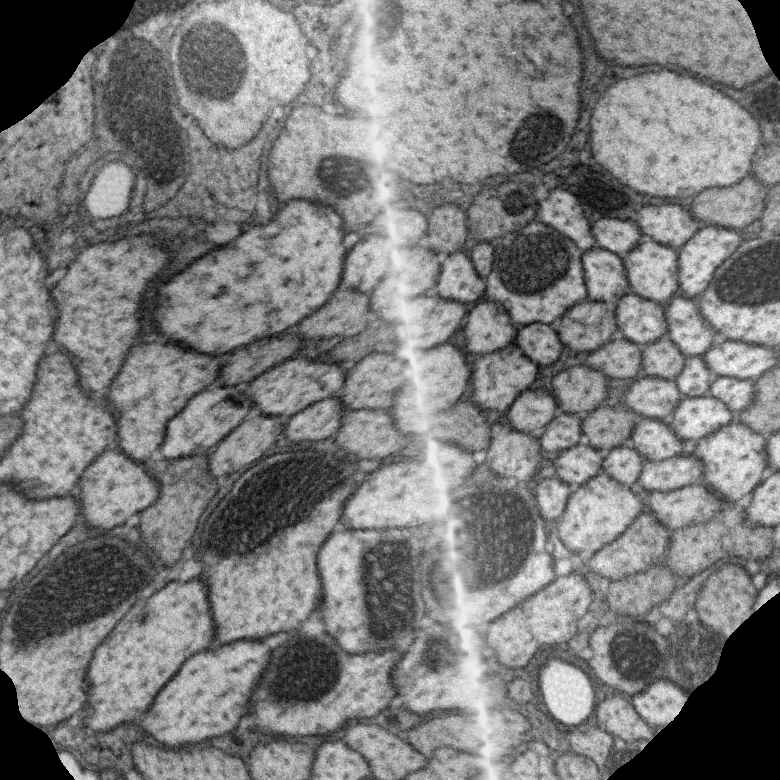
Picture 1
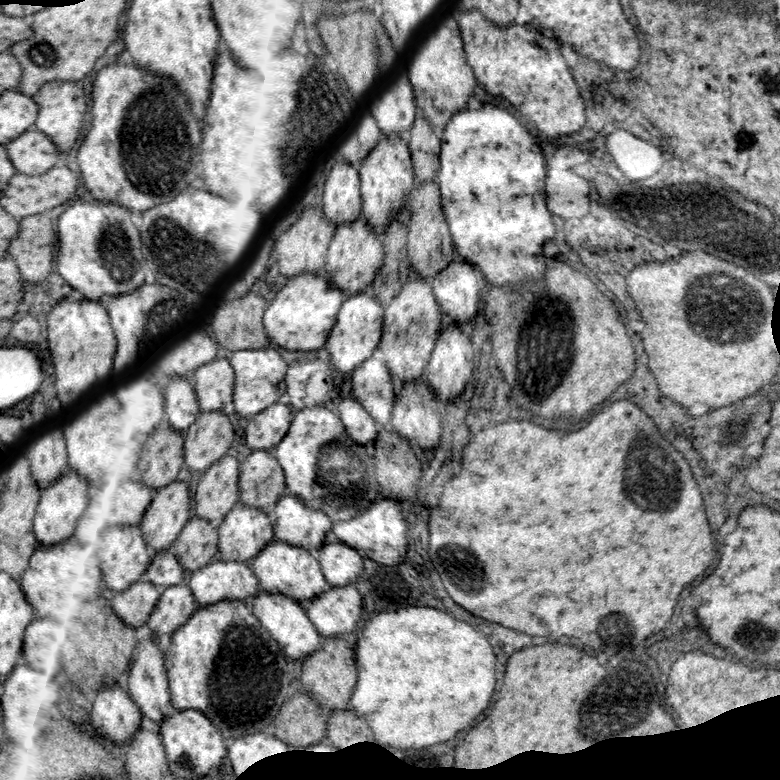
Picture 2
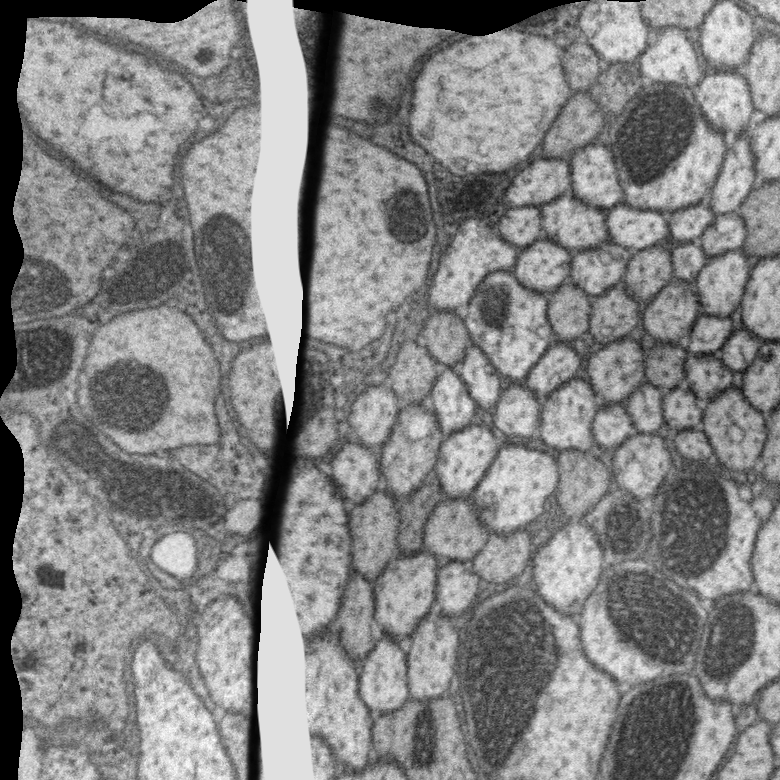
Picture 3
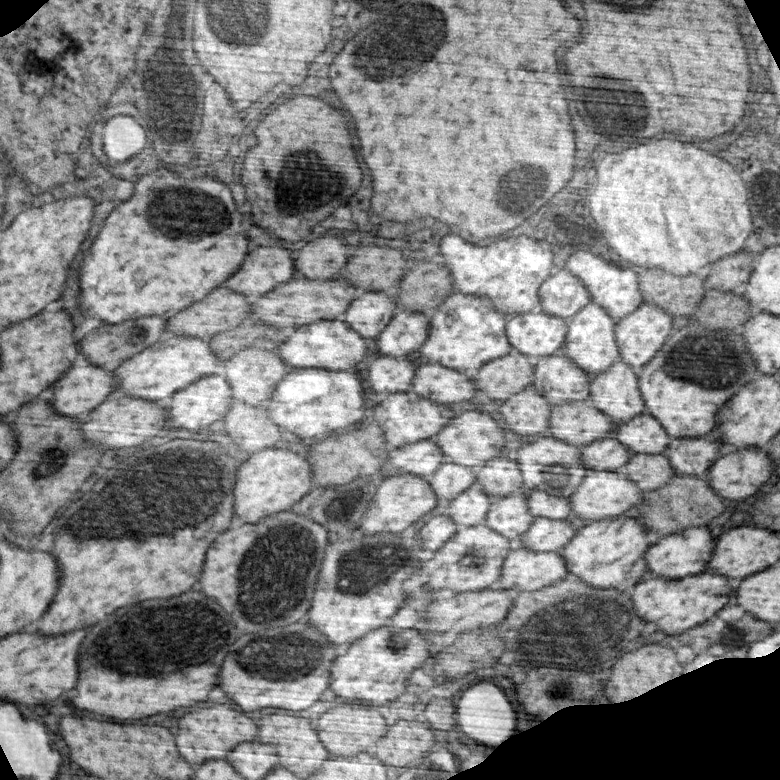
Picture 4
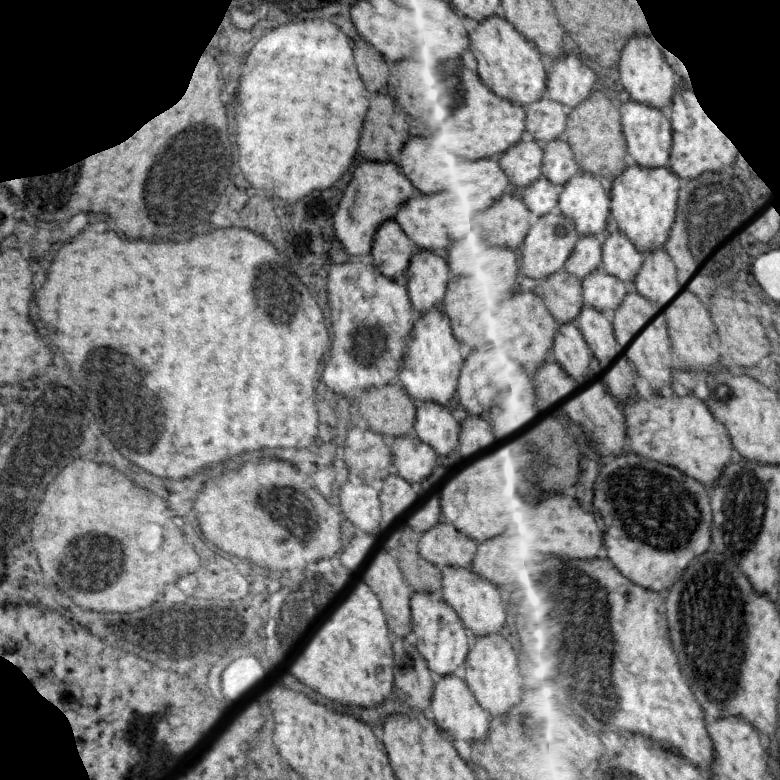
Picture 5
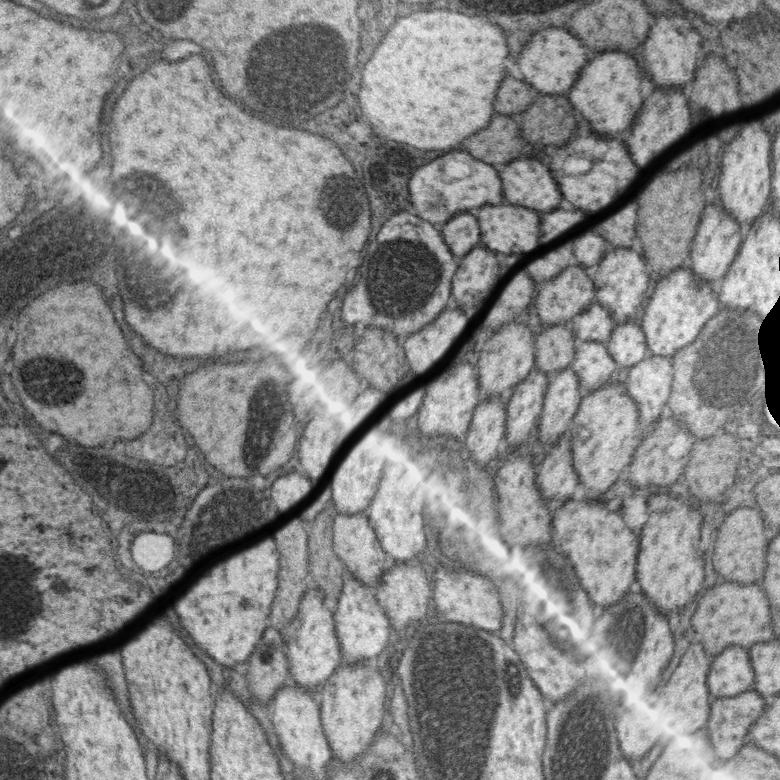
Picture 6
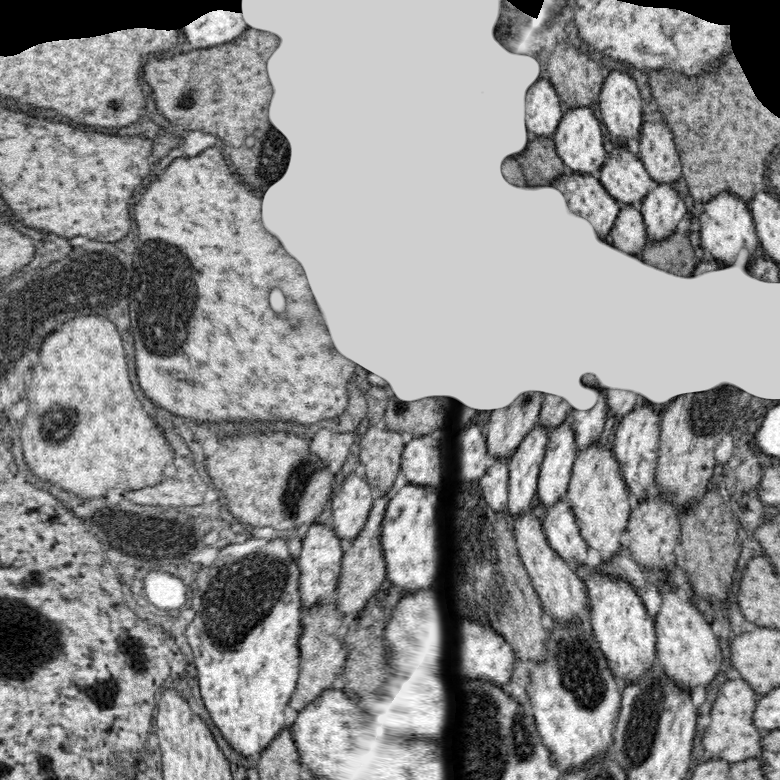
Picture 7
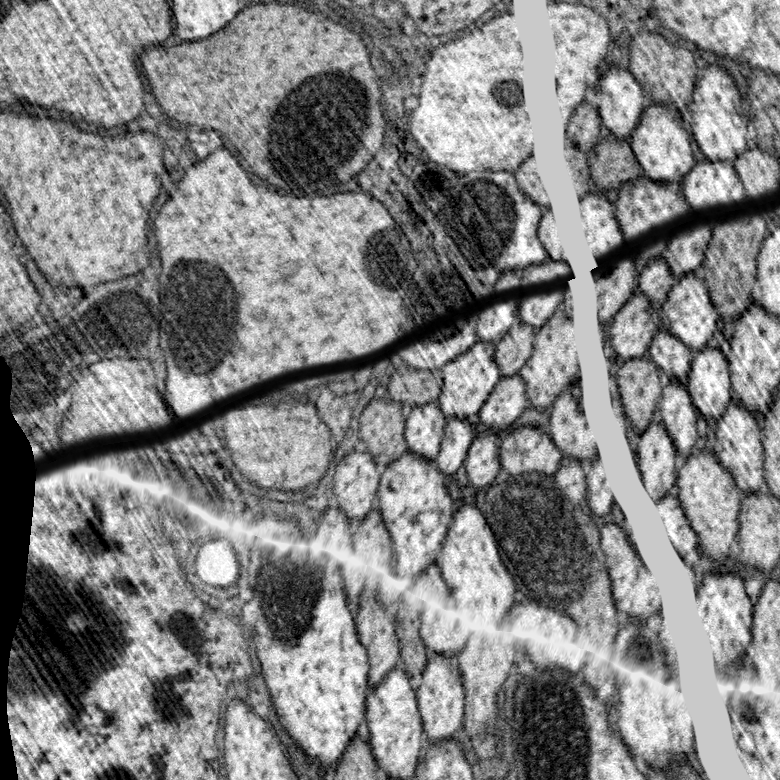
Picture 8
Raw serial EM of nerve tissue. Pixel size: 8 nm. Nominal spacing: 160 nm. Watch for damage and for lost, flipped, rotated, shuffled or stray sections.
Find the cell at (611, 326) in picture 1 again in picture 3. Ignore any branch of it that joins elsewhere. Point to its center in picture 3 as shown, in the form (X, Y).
(569, 308)

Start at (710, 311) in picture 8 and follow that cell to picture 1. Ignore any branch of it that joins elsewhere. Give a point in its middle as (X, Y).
(695, 418)

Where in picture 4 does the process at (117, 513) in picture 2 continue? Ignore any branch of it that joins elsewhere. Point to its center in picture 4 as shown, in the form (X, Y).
(540, 504)

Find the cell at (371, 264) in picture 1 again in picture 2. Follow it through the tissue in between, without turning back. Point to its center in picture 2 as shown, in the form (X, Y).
(455, 287)

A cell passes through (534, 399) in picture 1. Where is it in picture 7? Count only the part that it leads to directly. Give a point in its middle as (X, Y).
(495, 484)

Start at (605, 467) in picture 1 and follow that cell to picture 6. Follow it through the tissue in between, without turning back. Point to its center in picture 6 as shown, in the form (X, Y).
(592, 363)

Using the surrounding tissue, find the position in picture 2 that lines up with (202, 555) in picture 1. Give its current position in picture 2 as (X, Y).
(320, 97)

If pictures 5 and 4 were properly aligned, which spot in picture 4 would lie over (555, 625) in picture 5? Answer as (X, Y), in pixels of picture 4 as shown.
(137, 501)

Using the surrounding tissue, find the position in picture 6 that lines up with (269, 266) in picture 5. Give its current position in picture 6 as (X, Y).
(346, 168)

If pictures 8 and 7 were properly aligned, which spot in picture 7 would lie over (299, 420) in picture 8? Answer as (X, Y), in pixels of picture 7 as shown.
(298, 470)

